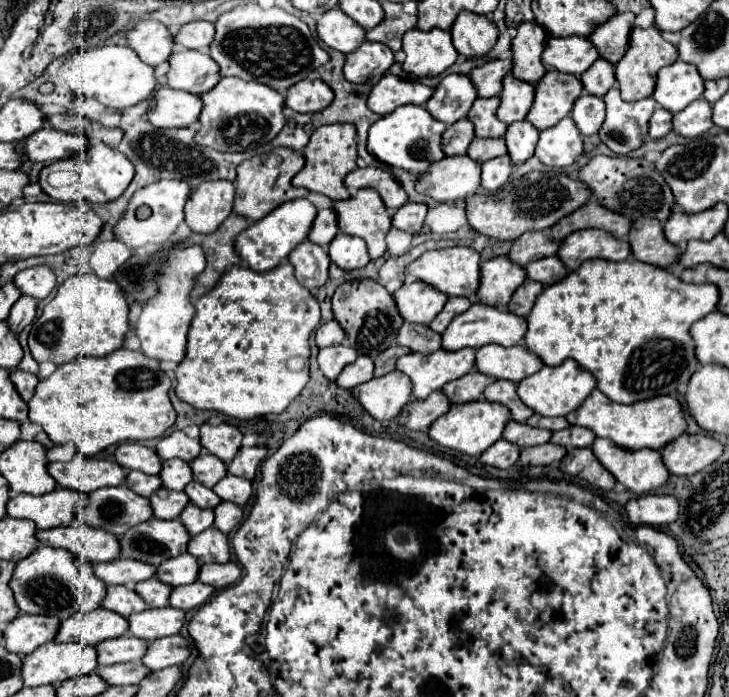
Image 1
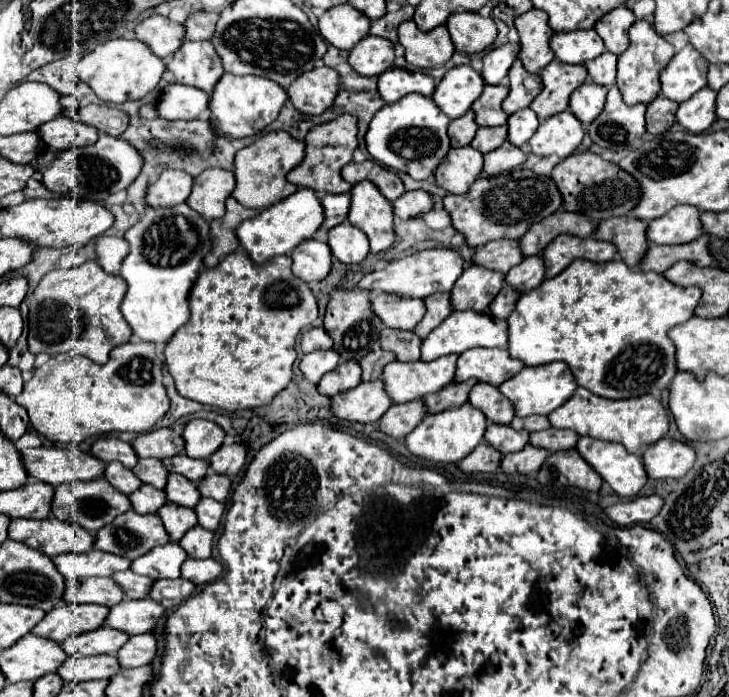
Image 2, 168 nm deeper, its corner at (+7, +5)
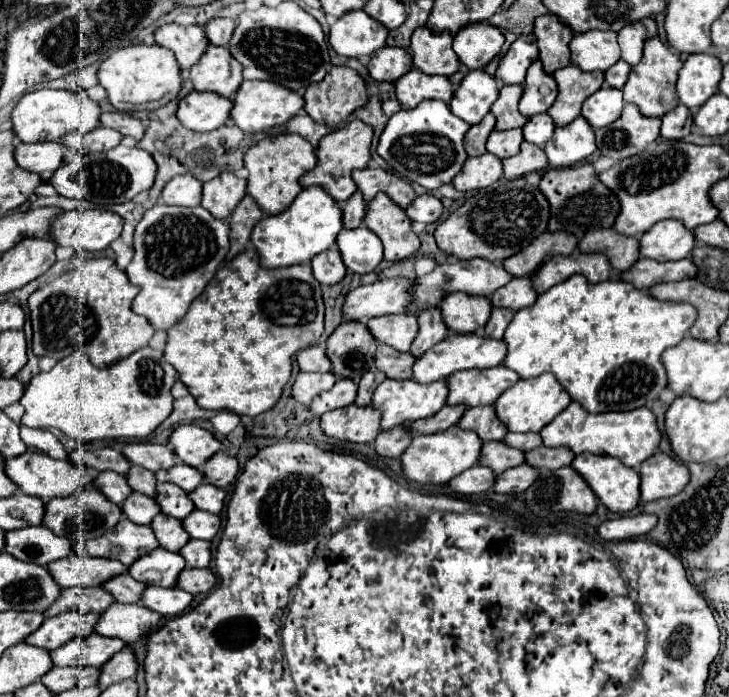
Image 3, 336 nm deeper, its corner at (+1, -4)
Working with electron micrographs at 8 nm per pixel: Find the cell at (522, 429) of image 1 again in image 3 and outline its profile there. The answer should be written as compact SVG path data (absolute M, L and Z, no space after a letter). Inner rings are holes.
M491 441L485 443L479 455L479 465L489 467L495 475L511 469L511 467L519 467L525 463L525 453L521 453L519 449L507 447L503 441Z

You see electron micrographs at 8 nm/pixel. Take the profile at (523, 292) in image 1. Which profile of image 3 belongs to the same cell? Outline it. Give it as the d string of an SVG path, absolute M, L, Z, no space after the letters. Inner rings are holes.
M493 309L489 321L483 329L483 335L491 337L491 339L503 339L503 333L505 333L507 325L511 323L511 319L513 319L511 309Z

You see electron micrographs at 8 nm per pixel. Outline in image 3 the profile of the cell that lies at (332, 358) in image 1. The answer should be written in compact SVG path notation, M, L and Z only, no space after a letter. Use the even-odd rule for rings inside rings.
M299 373L293 383L293 399L301 405L309 405L315 395L327 391L335 385L337 377L333 373Z

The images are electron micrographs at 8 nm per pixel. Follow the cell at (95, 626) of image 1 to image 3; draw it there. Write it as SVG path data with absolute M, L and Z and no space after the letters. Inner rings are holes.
M75 611L59 613L55 617L45 619L43 625L27 637L27 643L41 647L45 651L53 651L63 643L71 641L73 637L85 637L93 633L95 623L97 623L95 613L87 613L87 615L81 615Z

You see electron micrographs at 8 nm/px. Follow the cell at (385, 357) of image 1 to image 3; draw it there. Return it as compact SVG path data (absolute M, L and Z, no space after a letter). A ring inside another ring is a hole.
M371 369L367 371L361 381L359 381L359 391L357 391L357 399L355 399L355 405L359 407L365 407L367 403L371 403L371 397L373 397L373 391L377 389L379 383L383 383L387 377L383 373L379 373L377 369Z

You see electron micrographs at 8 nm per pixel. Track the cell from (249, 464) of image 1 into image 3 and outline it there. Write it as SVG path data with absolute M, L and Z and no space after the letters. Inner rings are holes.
M223 451L215 453L203 465L203 477L205 477L205 481L211 483L211 485L215 485L215 487L221 487L221 489L227 489L235 481L237 471L239 471L237 459L235 457L229 457Z

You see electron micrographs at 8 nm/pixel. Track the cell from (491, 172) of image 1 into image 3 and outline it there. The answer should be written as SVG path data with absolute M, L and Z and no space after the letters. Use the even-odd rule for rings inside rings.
M527 141L521 145L521 151L517 155L503 159L503 171L505 171L507 179L517 179L525 173L539 171L545 167L547 167L547 157L545 157L543 149L527 143Z

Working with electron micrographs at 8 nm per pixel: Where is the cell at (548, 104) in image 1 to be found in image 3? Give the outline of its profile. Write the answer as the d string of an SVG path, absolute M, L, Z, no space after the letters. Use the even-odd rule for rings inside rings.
M567 65L559 69L555 75L559 85L559 97L553 107L547 111L555 125L569 125L573 119L581 115L583 101L601 89L605 75L601 71L581 71L577 65Z

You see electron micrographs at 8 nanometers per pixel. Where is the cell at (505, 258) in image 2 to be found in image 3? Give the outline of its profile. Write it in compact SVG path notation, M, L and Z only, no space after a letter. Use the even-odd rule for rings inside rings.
M449 259L447 263L437 265L431 273L423 275L423 277L415 277L413 285L409 289L411 295L411 303L407 305L407 315L419 315L423 313L423 309L433 309L437 307L445 295L455 293L455 291L463 291L467 295L479 295L479 297L491 297L491 293L495 293L495 289L507 285L513 277L501 269L501 265L495 265L491 261L483 261L483 259L469 259L469 261L461 261L461 259Z

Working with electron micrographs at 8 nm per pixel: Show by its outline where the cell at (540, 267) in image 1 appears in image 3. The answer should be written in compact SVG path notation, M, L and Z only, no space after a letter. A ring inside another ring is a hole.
M515 277L491 295L491 305L519 311L519 309L531 307L535 303L535 299L537 299L537 293L531 287L531 279L529 277Z

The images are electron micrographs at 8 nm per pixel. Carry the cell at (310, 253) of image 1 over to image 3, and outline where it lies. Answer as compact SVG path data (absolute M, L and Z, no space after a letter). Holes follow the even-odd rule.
M337 247L327 249L313 257L313 275L321 285L335 285L347 275L347 267L343 263L343 257Z

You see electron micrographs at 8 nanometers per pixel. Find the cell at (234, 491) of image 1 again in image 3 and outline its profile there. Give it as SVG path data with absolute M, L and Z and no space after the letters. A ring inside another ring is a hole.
M201 483L195 491L189 493L189 499L193 501L195 509L201 511L209 511L209 513L219 513L223 509L223 501L225 501L225 491L209 485L209 483Z

